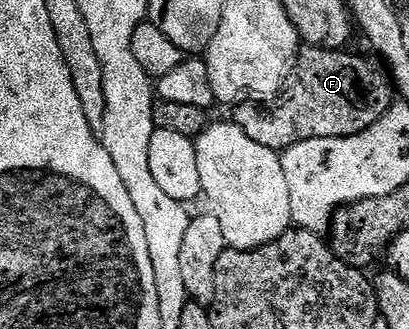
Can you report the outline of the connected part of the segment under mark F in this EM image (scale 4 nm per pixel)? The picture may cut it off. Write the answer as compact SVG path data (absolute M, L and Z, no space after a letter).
M300 47L286 77L283 97L268 108L262 108L264 105L259 102L234 105L233 122L253 138L253 142L277 153L309 138L345 138L361 134L393 106L393 85L382 71L375 72L369 61L349 53L347 50Z

